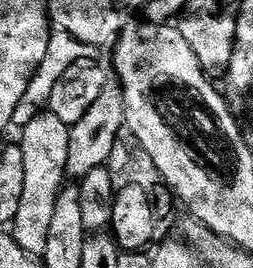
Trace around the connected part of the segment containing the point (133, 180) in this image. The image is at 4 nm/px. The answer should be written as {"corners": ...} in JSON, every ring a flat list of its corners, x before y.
{"corners":[[128,126,122,127,115,138,107,167,115,190,111,232,118,248,122,252,140,252,170,239,175,197,165,185,165,179,159,174,155,162,151,162,151,154,143,150,139,138,135,138]]}

